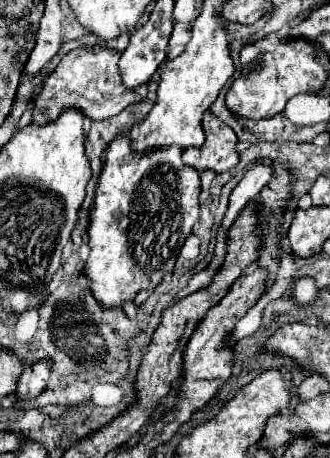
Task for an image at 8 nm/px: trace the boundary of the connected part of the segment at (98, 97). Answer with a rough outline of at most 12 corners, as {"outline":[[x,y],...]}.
{"outline":[[68,52],[34,98],[34,122],[66,108],[92,120],[142,98],[124,86],[120,52]]}

